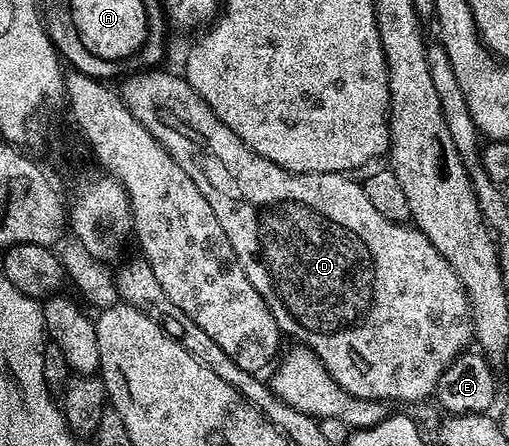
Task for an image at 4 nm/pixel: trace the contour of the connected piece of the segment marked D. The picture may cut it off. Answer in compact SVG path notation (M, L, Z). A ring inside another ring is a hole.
M161 70L139 71L122 78L119 83L121 99L127 105L131 117L135 117L135 121L139 121L139 125L143 125L143 129L147 129L147 133L151 133L151 137L155 137L155 141L159 141L159 145L163 145L163 149L167 149L167 153L179 161L179 169L183 169L183 173L187 173L187 177L199 185L199 193L207 197L207 205L211 205L219 225L223 225L223 233L227 233L227 241L231 241L231 249L235 249L235 257L239 257L239 265L243 265L243 273L247 273L247 281L255 285L255 293L259 293L267 309L271 309L282 336L289 338L290 335L297 339L293 341L300 346L314 351L333 380L355 397L392 401L394 404L417 403L428 395L430 398L436 392L439 377L443 377L447 365L451 365L451 361L455 361L455 357L466 350L473 339L469 298L465 295L465 287L459 281L455 269L447 265L445 258L438 253L435 245L431 245L431 241L427 241L420 229L408 222L396 223L394 219L383 217L383 213L379 213L379 209L367 201L367 193L358 180L356 183L353 177L345 173L295 173L275 165L275 161L267 157L259 157L259 153L255 153L238 135L231 133L223 121L219 121L219 117L199 97L199 93L191 89L184 74L172 75L169 71Z

